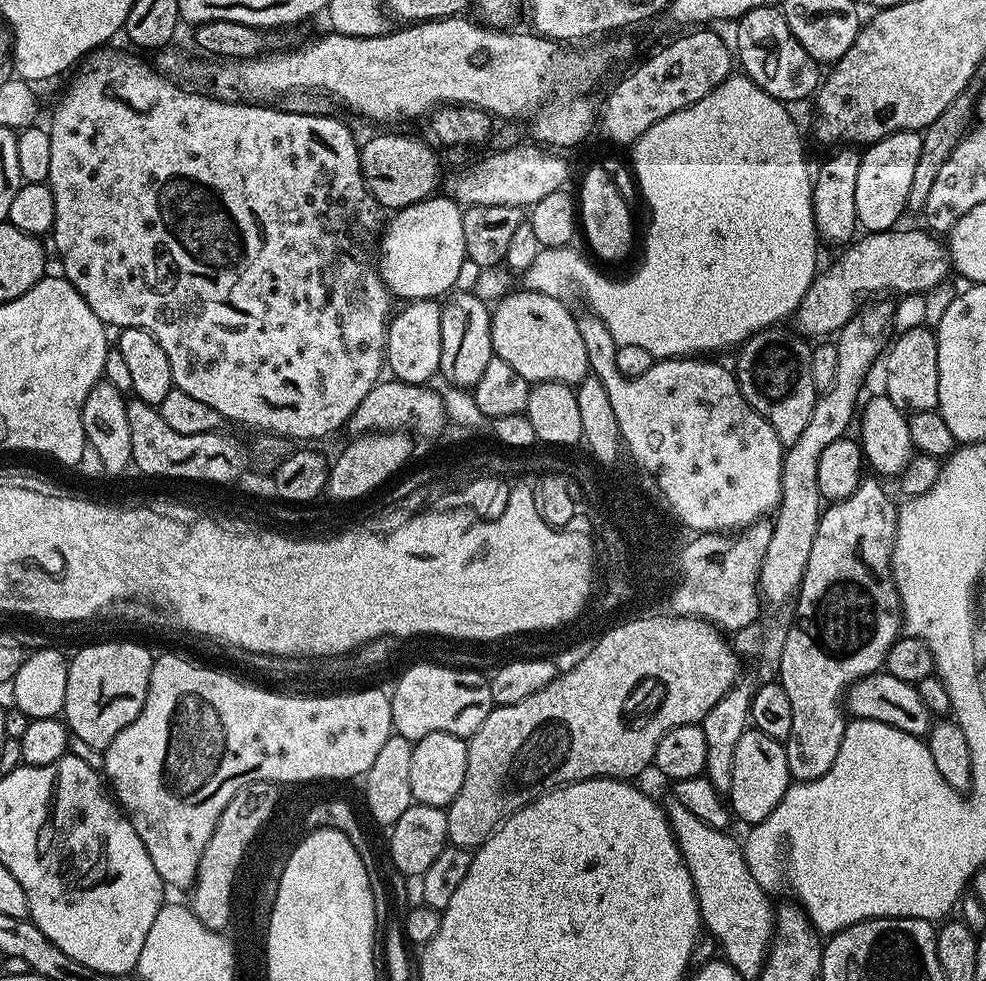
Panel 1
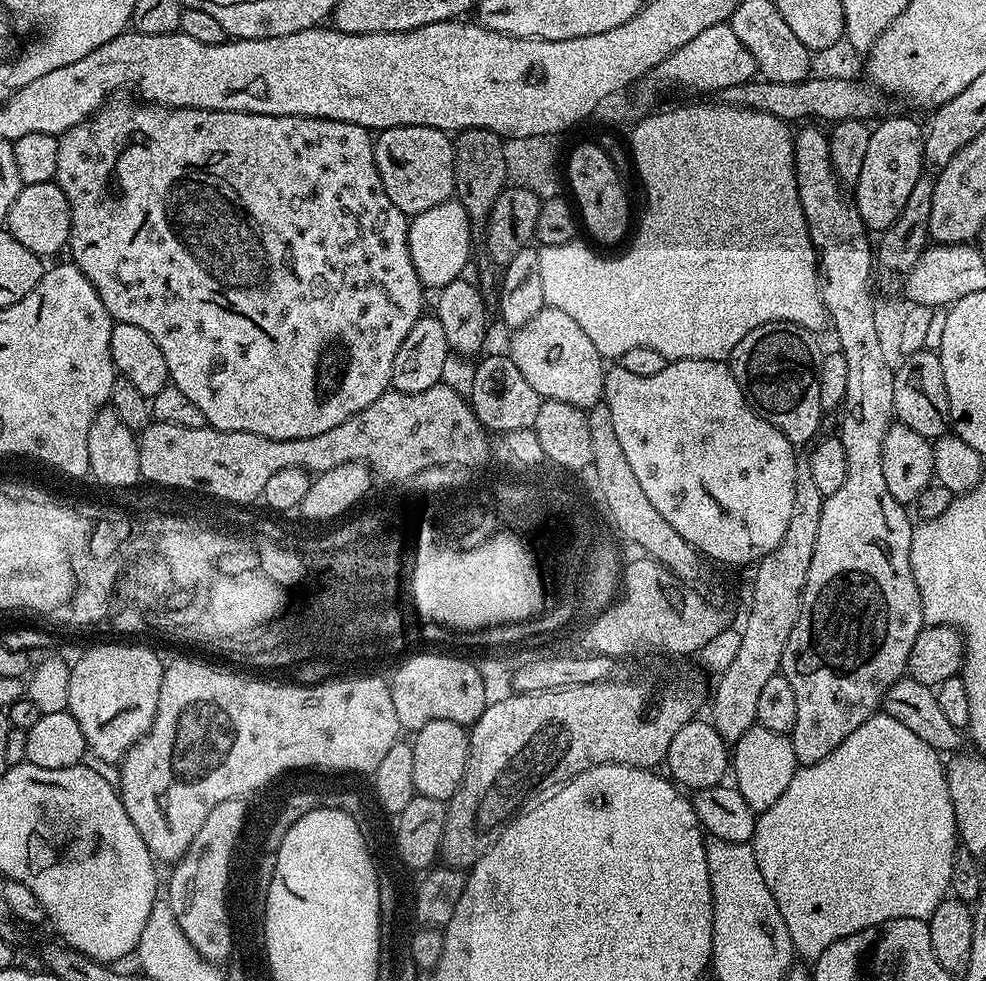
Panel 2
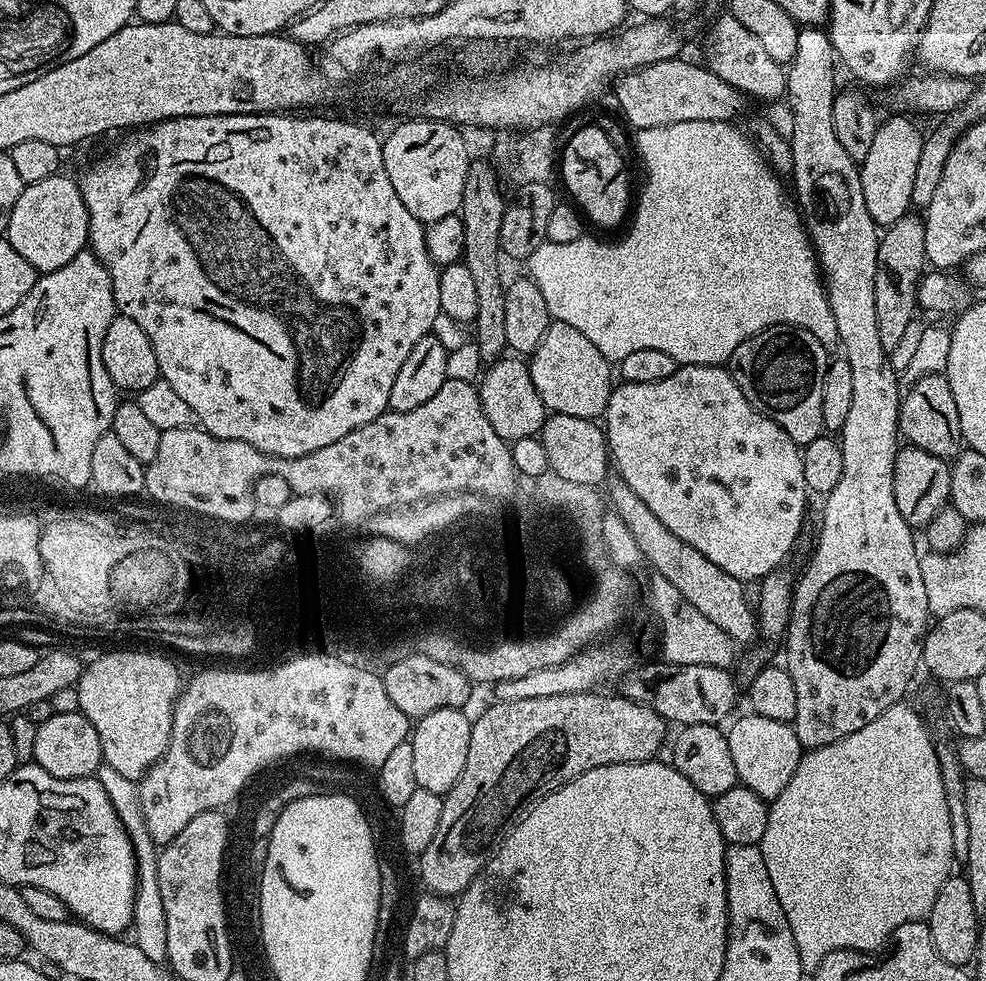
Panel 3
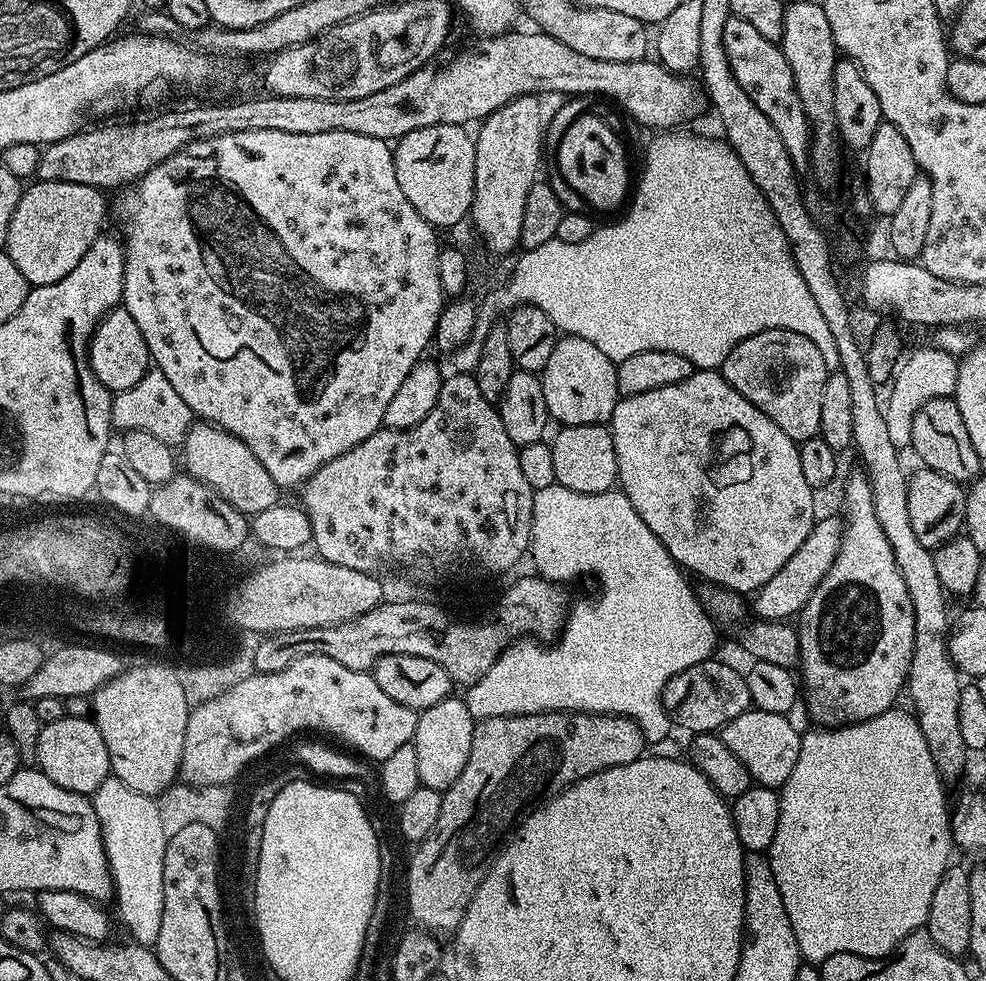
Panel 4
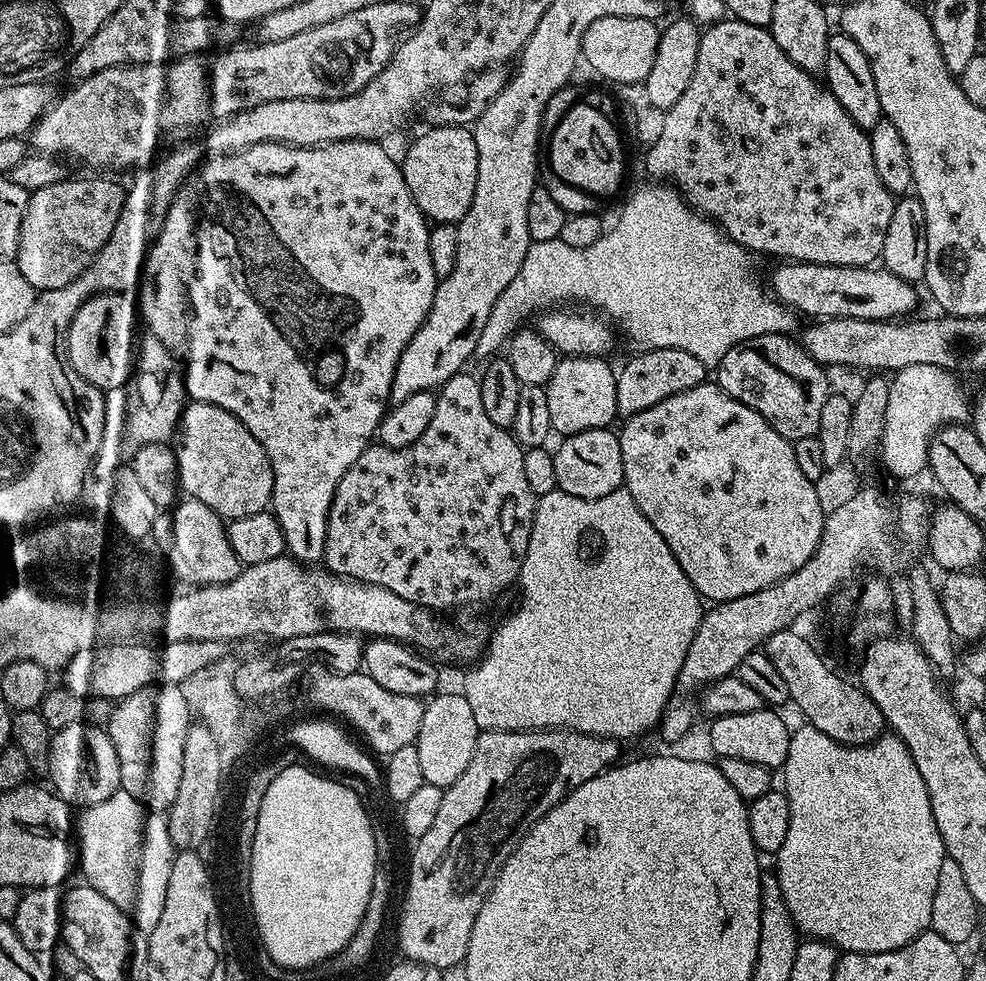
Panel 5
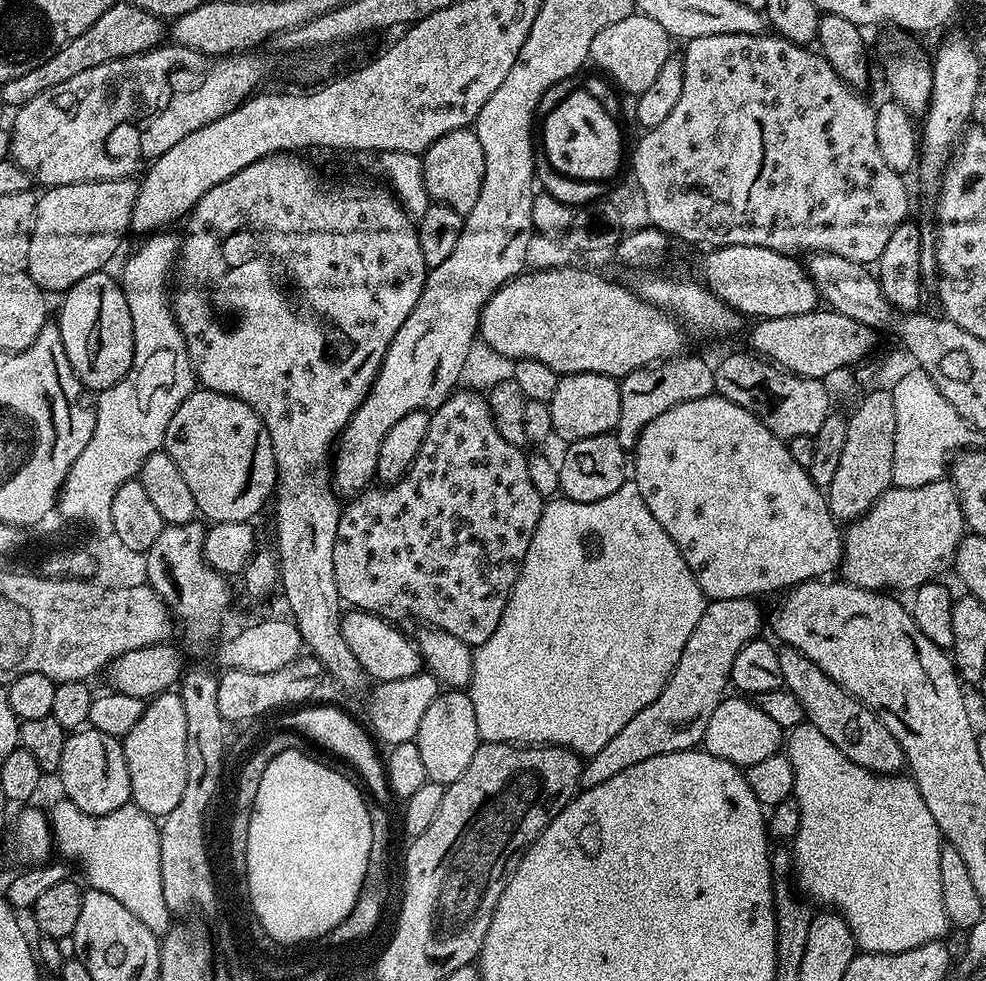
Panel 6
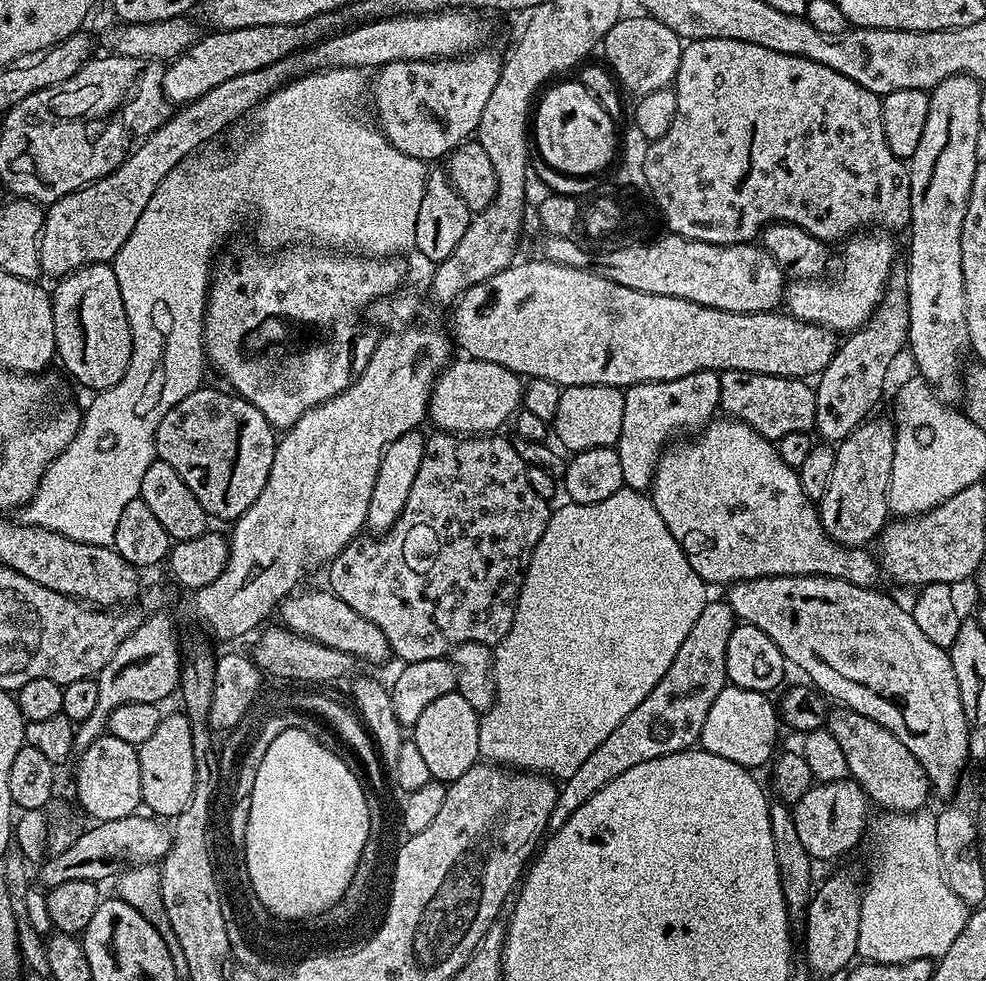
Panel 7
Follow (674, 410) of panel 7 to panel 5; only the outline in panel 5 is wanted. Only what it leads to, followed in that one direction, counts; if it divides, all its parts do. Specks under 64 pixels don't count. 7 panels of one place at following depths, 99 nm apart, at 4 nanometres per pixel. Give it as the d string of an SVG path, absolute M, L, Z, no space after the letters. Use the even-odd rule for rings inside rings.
M649 348L635 354L637 356L630 357L616 377L616 410L621 417L638 414L662 402L662 398L670 398L670 394L682 394L682 390L705 383L706 365L694 358L694 354L686 354L686 350Z

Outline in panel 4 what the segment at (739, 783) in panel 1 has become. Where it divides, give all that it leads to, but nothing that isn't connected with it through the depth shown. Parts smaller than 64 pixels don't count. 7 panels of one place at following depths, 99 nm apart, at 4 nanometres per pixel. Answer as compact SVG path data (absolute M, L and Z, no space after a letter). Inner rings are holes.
M749 708L746 714L738 714L734 722L726 722L719 735L726 746L742 761L742 766L750 770L753 781L757 785L778 790L790 778L794 766L798 762L801 729L791 724L791 719L782 714L770 714L766 710Z

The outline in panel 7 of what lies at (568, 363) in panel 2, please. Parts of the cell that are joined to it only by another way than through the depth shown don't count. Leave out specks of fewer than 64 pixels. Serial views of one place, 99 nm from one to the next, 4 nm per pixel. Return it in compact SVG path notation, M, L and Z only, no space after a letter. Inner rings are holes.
M595 384L561 388L558 414L554 421L554 436L560 439L559 447L569 448L572 454L591 448L613 447L622 434L623 409L624 393L614 386Z

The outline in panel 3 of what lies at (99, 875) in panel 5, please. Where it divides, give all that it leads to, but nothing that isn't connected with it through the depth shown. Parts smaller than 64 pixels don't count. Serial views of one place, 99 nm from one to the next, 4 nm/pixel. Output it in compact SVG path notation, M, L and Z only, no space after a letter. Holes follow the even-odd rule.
M101 763L96 769L96 779L102 782L102 790L106 790L110 802L114 802L114 810L118 810L118 818L122 818L122 826L132 837L132 847L136 850L136 901L132 915L131 935L135 944L146 954L146 958L160 962L166 956L166 926L164 925L164 911L162 910L162 890L158 890L156 877L156 858L158 845L152 841L146 830L144 815L140 809L140 790L137 781L118 774L114 766Z

